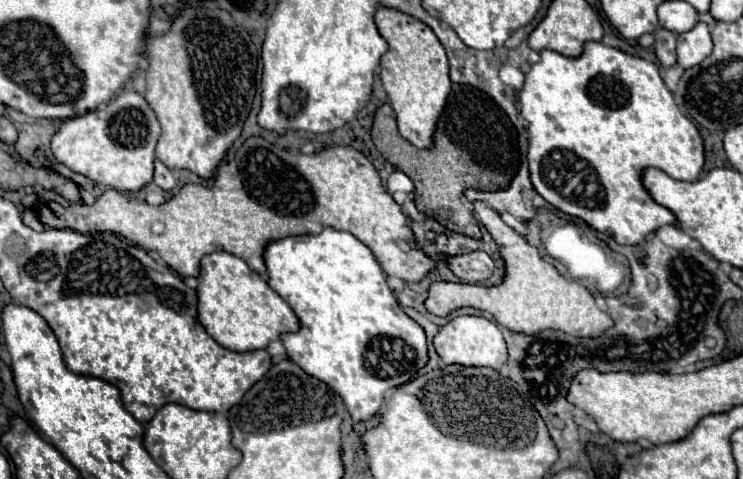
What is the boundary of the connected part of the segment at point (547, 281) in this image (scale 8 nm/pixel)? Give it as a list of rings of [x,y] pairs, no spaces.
[[[477,201],[475,215],[487,227],[491,237],[495,239],[501,257],[505,259],[505,279],[497,287],[481,287],[481,285],[463,285],[463,283],[433,283],[429,289],[429,299],[425,301],[427,311],[437,317],[447,317],[451,311],[461,307],[473,307],[489,311],[499,325],[509,331],[533,335],[541,329],[557,329],[569,333],[573,337],[599,337],[605,329],[613,327],[613,319],[601,311],[595,303],[595,297],[579,283],[567,281],[551,263],[547,263],[537,247],[529,245],[525,237],[515,233],[501,215],[489,205]]]

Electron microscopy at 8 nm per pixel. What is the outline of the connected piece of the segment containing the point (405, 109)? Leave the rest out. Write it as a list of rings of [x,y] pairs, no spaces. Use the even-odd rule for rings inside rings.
[[[379,7],[375,13],[375,25],[381,37],[389,43],[389,51],[381,57],[381,81],[397,115],[399,133],[415,147],[429,149],[433,147],[435,127],[451,93],[445,49],[425,23],[397,9]]]

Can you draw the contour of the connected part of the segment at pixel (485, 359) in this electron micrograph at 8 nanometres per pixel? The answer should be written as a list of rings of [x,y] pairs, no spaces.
[[[461,315],[451,319],[437,337],[433,339],[433,345],[443,359],[445,365],[465,365],[465,367],[493,367],[501,369],[507,363],[507,345],[503,339],[503,333],[495,323],[491,323],[485,317],[471,317],[471,315]]]

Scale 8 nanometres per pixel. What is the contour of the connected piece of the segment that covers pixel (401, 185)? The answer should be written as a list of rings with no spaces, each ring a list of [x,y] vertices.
[[[393,171],[387,179],[387,191],[389,193],[397,193],[397,191],[411,193],[413,191],[413,181],[403,171]]]

